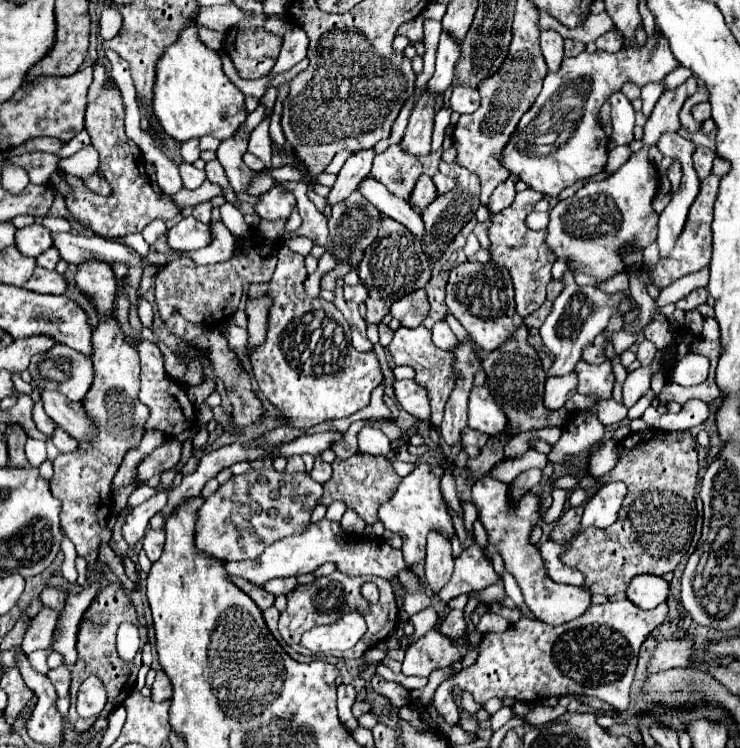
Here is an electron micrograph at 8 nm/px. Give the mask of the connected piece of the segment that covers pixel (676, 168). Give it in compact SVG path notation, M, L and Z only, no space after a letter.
M674 161L672 167L668 169L668 179L670 179L670 183L672 183L670 195L674 195L676 189L680 189L680 179L682 179L682 171L680 171L680 163L678 163L678 161Z

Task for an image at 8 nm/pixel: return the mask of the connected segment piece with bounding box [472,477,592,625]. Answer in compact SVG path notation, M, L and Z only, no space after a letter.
M490 477L480 479L472 487L472 503L478 509L478 517L488 533L488 543L484 549L484 555L492 559L496 553L504 559L504 569L514 575L516 583L522 589L526 607L534 613L536 619L550 623L550 625L562 625L572 619L578 619L584 615L584 611L592 605L592 593L588 587L576 587L576 585L560 585L548 579L544 559L540 555L540 549L530 541L530 533L534 525L540 521L540 497L532 491L522 495L518 501L510 499L510 485L502 481L494 481Z

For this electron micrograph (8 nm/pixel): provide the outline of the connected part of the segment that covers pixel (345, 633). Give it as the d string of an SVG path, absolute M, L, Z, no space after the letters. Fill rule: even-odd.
M358 613L342 615L332 627L314 627L302 637L302 645L312 653L352 649L364 635L364 619Z

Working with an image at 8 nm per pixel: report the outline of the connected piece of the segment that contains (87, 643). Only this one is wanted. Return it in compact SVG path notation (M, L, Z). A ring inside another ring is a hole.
M110 583L106 585L102 591L98 591L96 599L92 601L90 609L86 611L82 623L80 623L80 633L78 633L78 661L76 665L72 667L72 685L70 685L70 723L74 725L76 731L86 731L94 725L94 721L98 717L90 717L90 719L82 719L78 713L76 713L76 691L80 687L80 683L90 677L90 675L96 675L100 677L102 681L106 681L106 693L108 693L108 703L104 707L104 711L100 713L102 717L108 717L118 705L124 703L124 699L134 691L134 683L136 683L136 675L138 675L138 669L142 665L140 661L140 655L136 655L132 661L122 661L118 651L116 651L116 631L118 627L124 623L124 621L136 621L136 611L134 611L134 605L130 601L130 597L126 595L126 591L116 585L116 583Z

